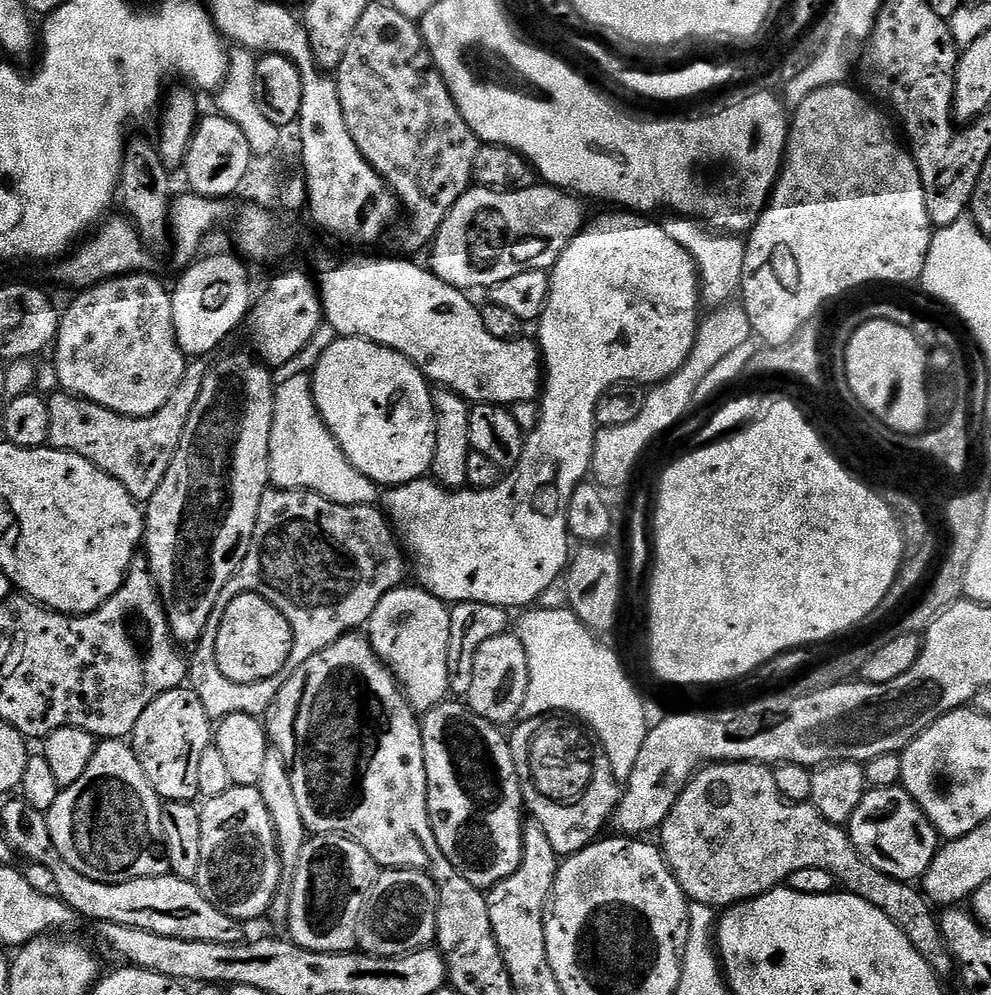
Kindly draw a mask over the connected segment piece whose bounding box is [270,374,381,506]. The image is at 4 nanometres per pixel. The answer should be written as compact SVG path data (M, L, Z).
M303 375L291 378L287 382L275 386L272 397L272 429L270 430L270 480L278 488L294 488L302 492L317 492L330 502L338 502L342 506L375 505L381 489L370 478L366 478L342 454L338 442L324 425L318 406L312 397L312 377Z

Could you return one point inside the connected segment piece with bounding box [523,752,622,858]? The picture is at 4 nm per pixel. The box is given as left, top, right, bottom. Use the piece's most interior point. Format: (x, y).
(574, 820)

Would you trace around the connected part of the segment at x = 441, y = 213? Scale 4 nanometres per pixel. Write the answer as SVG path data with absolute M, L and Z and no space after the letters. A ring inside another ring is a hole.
M374 2L370 6L366 6L362 19L358 21L358 27L355 28L354 34L350 38L350 43L346 46L346 55L342 57L342 62L336 67L334 79L338 86L338 98L342 102L344 125L346 130L350 130L350 138L354 138L354 142L358 146L360 153L366 158L366 162L370 162L372 169L392 189L403 215L404 212L408 215L408 221L404 225L401 223L395 229L395 232L397 231L397 242L408 251L405 252L408 254L416 254L412 252L420 252L423 248L425 251L432 241L436 239L442 222L446 222L446 218L450 214L450 210L454 210L458 198L462 198L462 194L466 194L468 189L473 187L472 171L474 170L474 158L478 158L478 150L482 146L482 141L476 137L474 130L470 130L466 118L462 118L462 114L458 110L458 106L454 102L446 82L441 78L440 72L436 68L436 63L432 61L430 50L424 45L419 23L406 18L406 14L398 14L398 10L394 10L394 6L390 6L387 2Z

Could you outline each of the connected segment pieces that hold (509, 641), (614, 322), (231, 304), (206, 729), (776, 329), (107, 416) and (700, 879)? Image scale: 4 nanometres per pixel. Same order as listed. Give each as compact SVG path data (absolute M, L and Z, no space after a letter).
M514 634L486 638L486 642L478 646L478 655L474 658L474 678L470 681L466 707L486 718L486 722L497 726L511 725L520 715L522 702L526 702L526 686L530 686L530 662L526 658L526 646L522 646Z
M632 214L620 215L624 216L604 216L601 220L596 220L593 224L591 221L587 226L581 228L580 234L569 242L566 250L558 258L556 265L550 269L548 278L550 294L544 312L538 321L538 327L540 327L538 347L542 357L542 372L546 377L542 384L542 395L538 400L539 427L525 439L524 458L518 462L518 466L511 469L501 479L500 484L492 488L491 492L446 490L442 485L435 482L398 484L395 485L394 490L389 491L392 493L388 496L388 508L386 507L388 522L394 526L397 541L412 540L412 552L416 555L416 568L420 571L419 587L427 588L430 594L443 598L449 605L461 604L462 602L486 602L499 608L520 610L525 606L535 605L543 597L544 591L553 587L559 581L556 580L559 576L561 579L565 575L566 565L570 560L570 551L568 552L570 533L566 523L566 509L570 506L572 492L582 483L582 478L587 477L590 472L590 461L595 452L598 433L596 423L597 399L607 389L617 387L621 382L640 382L636 380L661 382L666 380L671 373L676 372L678 366L684 363L685 357L691 354L694 325L702 316L702 311L700 312L700 308L702 309L700 277L694 274L691 256L684 252L682 246L668 238L662 227L654 226L651 228L644 221L647 219L637 218Z
M208 256L197 259L191 266L183 269L184 277L177 282L172 292L172 309L174 310L174 330L178 338L178 346L185 357L204 358L207 352L212 352L236 327L245 323L246 317L254 303L254 292L248 285L248 272L243 268L241 257Z
M188 686L166 690L154 698L142 710L142 718L138 718L130 737L142 774L146 774L150 786L164 802L192 802L200 796L198 761L202 759L202 750L209 748L213 740L214 721L206 714L202 698Z
M845 82L822 86L814 90L814 94L806 98L806 102L795 105L790 116L788 149L784 151L780 177L776 180L776 187L772 190L772 196L764 208L764 213L746 236L746 266L742 270L739 295L742 297L744 310L750 318L750 326L755 339L769 348L780 348L790 343L805 324L817 319L815 316L819 314L820 307L827 300L832 300L835 296L840 296L843 292L858 287L859 284L908 284L911 280L919 281L922 270L926 266L926 254L930 250L934 225L928 217L926 194L918 166L914 162L911 151L902 143L893 121L887 115L884 117L879 112L881 109L867 95L859 96L850 85L851 83Z
M204 362L189 363L178 390L170 394L170 402L149 416L123 416L106 406L56 390L53 396L47 397L50 410L48 444L86 458L86 462L110 474L110 478L118 481L136 501L146 502L154 490L162 486L162 478L166 478L166 470L170 470L170 462L174 462L186 422L190 422L190 410L194 410L194 402L198 402L198 394L202 394L202 382L208 369L209 365Z
M725 762L703 765L682 790L678 802L670 810L670 814L658 829L658 847L664 854L664 861L671 868L678 886L694 904L705 904L713 910L731 908L733 904L742 904L745 900L753 900L779 888L798 870L826 870L836 879L843 891L870 902L870 906L878 906L910 938L914 950L922 954L926 966L934 970L937 976L947 978L953 975L952 955L944 941L940 929L940 921L933 905L919 887L907 880L890 878L890 874L882 874L870 866L868 860L858 854L854 842L848 837L841 825L826 822L822 814L811 802L793 804L778 790L778 782L774 782L774 771L767 764L751 764L750 762Z

